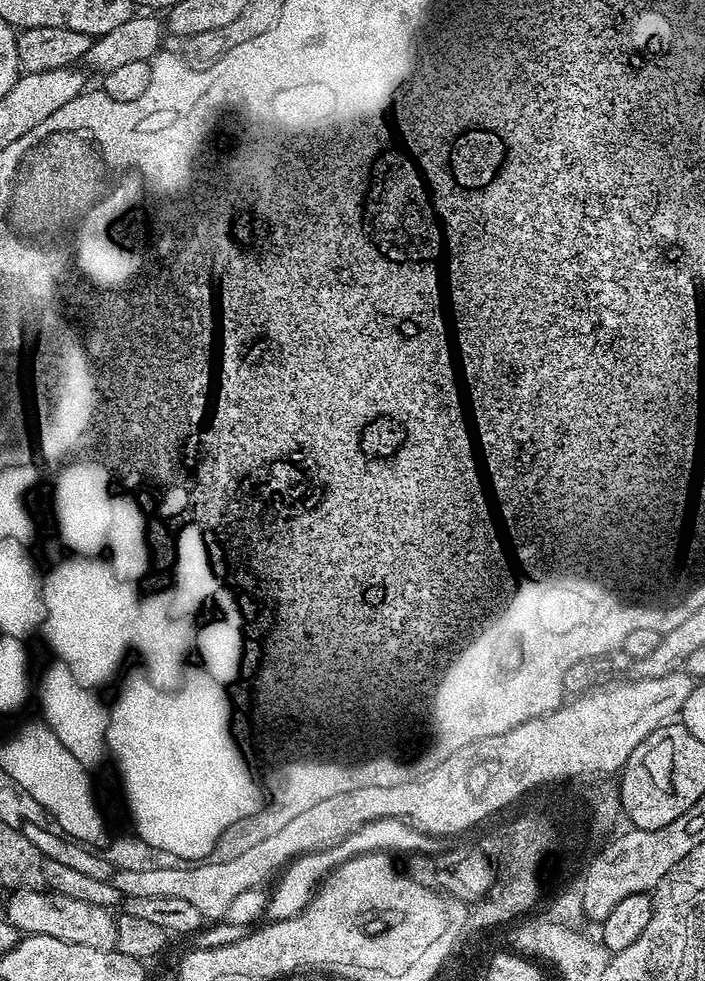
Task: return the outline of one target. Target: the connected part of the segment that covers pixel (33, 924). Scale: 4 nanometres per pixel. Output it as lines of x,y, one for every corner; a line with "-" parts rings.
25,886
13,891
8,900
6,919
16,927
17,933
59,938
62,942
74,942
78,946
90,946
94,950
113,951
116,946
117,917
102,906
90,906
75,898
66,898
57,892

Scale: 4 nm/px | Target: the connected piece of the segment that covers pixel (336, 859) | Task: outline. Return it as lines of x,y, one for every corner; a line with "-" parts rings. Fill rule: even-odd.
378,819
372,823
367,823
366,826
355,831
354,834
348,835
338,846
328,848
326,851
311,852
293,860
277,879
277,882
279,882
272,896
269,895
266,904
267,917
271,921
288,920
290,917
296,917
315,896
315,890
324,877
338,865
352,860
355,856
364,855
368,852
395,852
394,850
404,852
403,854
413,852
428,855
447,854
461,849
462,842
460,840
459,835
432,836
421,831
415,825
410,825
407,821
398,819

